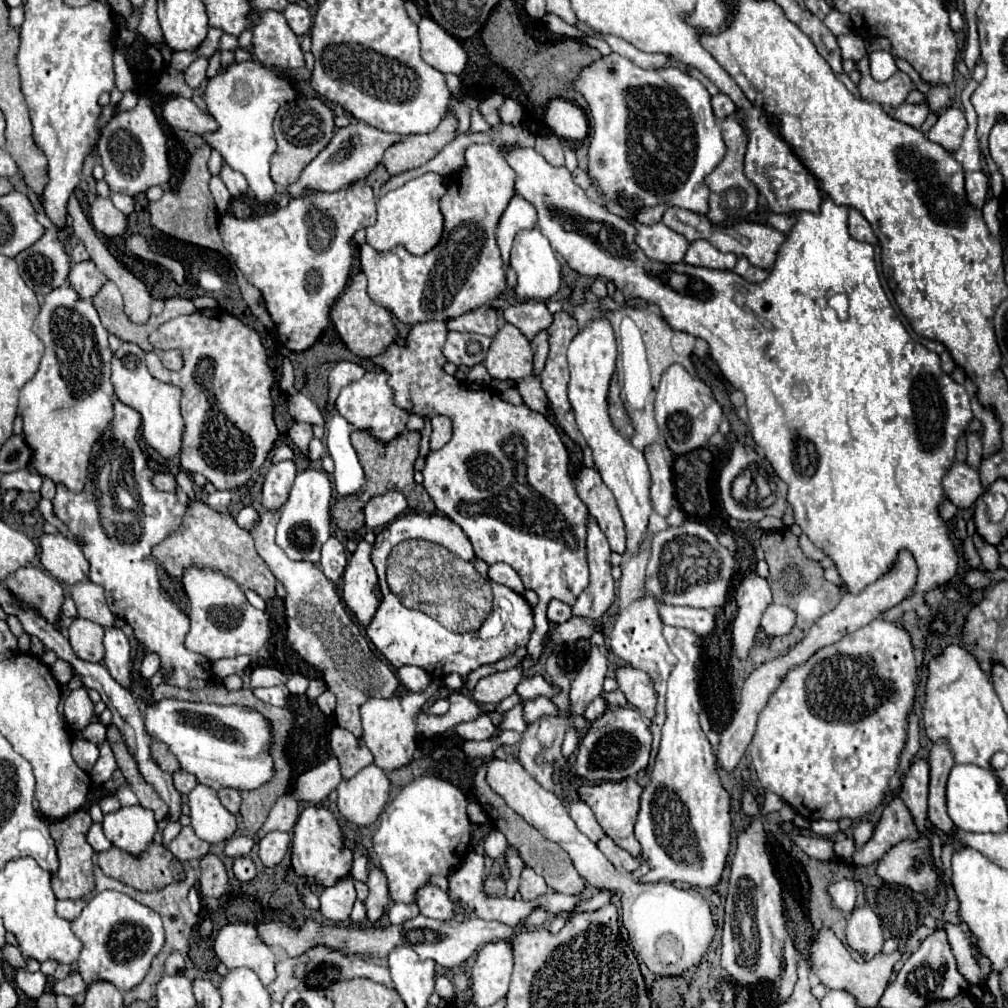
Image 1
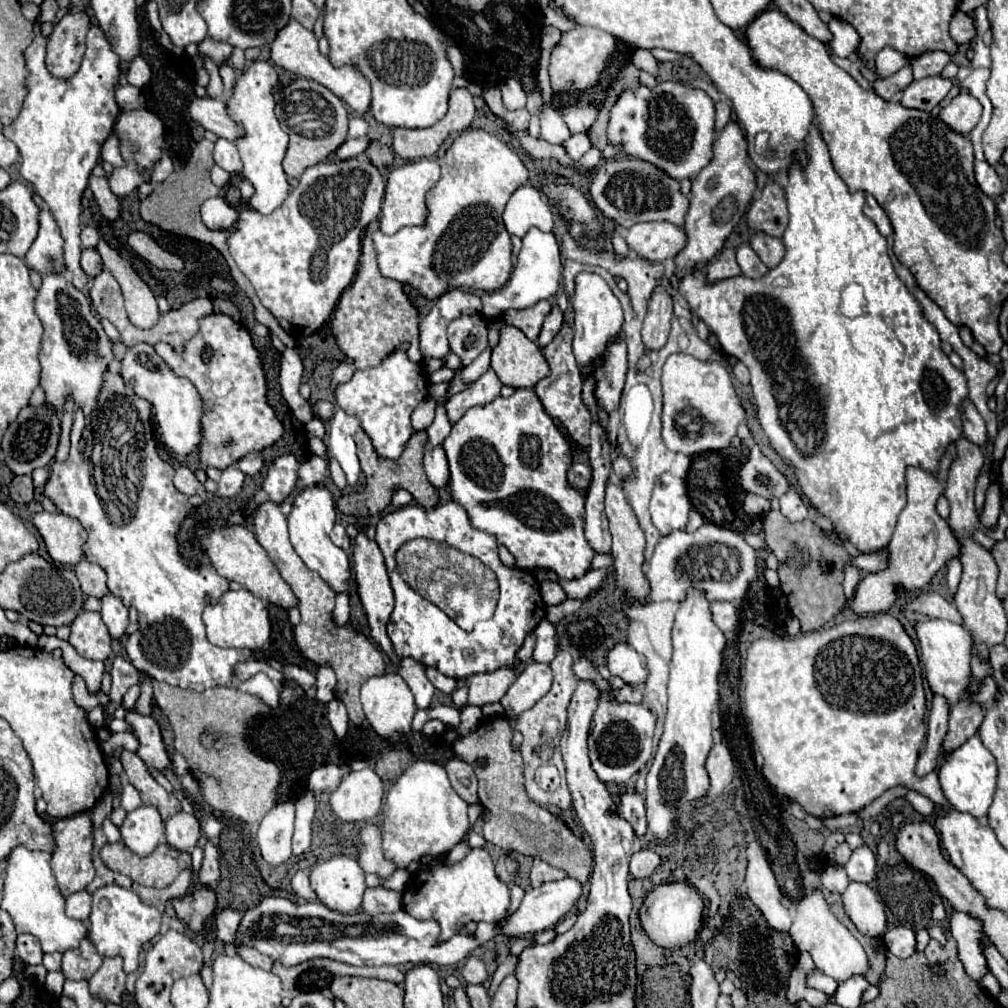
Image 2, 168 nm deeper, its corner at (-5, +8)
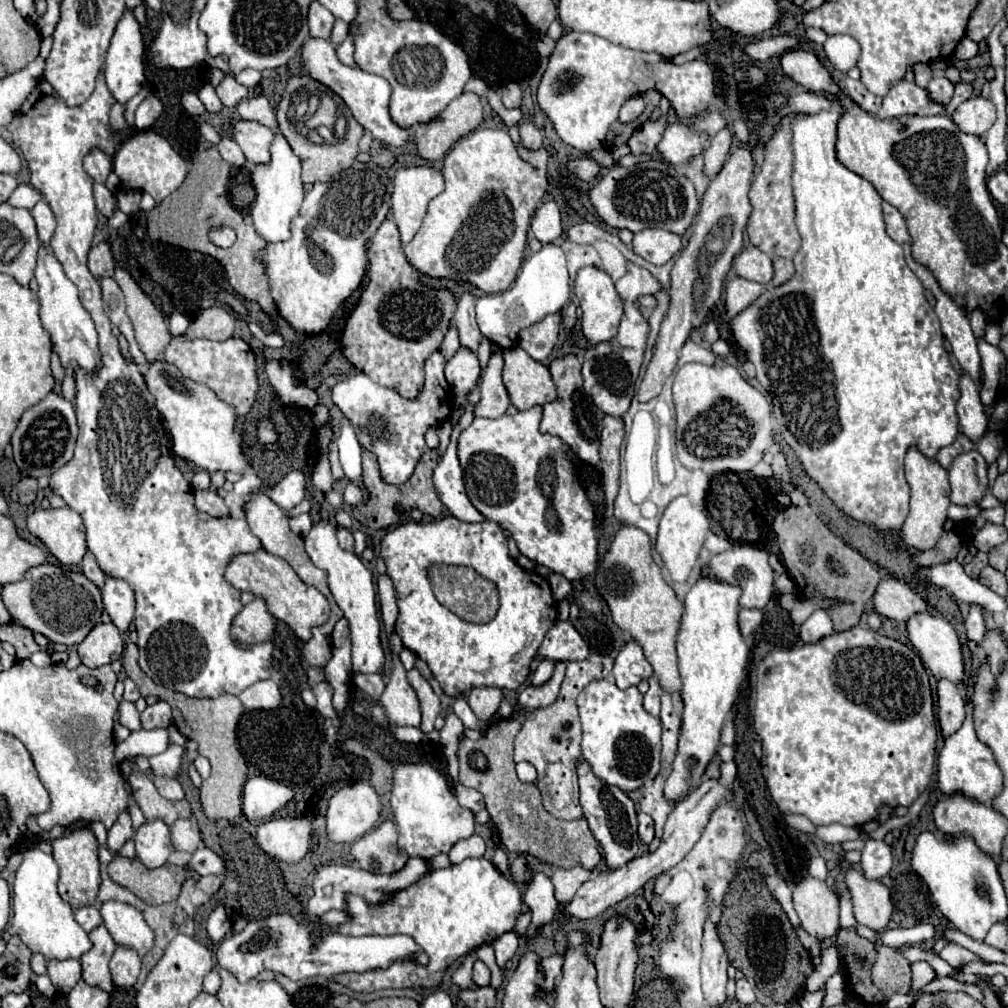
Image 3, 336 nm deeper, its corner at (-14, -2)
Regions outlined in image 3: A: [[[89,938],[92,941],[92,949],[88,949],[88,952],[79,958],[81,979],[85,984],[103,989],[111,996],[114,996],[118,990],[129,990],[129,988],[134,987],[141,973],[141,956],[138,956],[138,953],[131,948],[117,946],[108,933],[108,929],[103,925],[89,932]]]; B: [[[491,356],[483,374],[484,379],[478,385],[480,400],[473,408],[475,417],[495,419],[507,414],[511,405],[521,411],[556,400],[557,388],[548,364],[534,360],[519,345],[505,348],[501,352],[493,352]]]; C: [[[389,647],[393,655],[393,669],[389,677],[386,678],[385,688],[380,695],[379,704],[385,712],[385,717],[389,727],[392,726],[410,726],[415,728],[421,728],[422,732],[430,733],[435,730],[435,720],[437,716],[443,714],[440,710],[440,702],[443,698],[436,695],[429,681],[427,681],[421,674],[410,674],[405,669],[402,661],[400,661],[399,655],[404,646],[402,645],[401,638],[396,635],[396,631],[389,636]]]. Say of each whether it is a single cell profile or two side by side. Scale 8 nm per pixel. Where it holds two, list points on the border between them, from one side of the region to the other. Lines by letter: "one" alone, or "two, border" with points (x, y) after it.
A: two, border (117, 946), (108, 962), (110, 981), (116, 990)
B: two, border (502, 350), (502, 383), (511, 404)
C: two, border (407, 679), (420, 707), (420, 726)

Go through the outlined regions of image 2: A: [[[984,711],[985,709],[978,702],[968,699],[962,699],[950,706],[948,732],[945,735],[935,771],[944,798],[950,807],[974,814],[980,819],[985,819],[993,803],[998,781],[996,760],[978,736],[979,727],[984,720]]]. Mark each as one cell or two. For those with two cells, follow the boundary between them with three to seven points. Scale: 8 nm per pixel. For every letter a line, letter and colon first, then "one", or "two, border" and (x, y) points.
A: two, border (977, 734), (974, 733), (953, 749), (942, 751)

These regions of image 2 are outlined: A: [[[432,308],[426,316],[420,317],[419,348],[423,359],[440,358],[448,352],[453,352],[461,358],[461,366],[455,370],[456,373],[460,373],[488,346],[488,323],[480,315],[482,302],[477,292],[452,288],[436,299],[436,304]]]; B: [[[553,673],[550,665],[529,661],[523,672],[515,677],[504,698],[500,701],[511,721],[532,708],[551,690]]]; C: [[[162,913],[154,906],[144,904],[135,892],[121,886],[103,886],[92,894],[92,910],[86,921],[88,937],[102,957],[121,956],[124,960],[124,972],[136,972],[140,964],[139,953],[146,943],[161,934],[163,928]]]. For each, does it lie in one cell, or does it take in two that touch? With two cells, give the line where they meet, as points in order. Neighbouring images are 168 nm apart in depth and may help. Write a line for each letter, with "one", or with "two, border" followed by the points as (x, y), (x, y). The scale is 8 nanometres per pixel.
A: two, border (479, 313), (460, 314), (447, 325), (445, 332), (450, 351)
B: one
C: one

